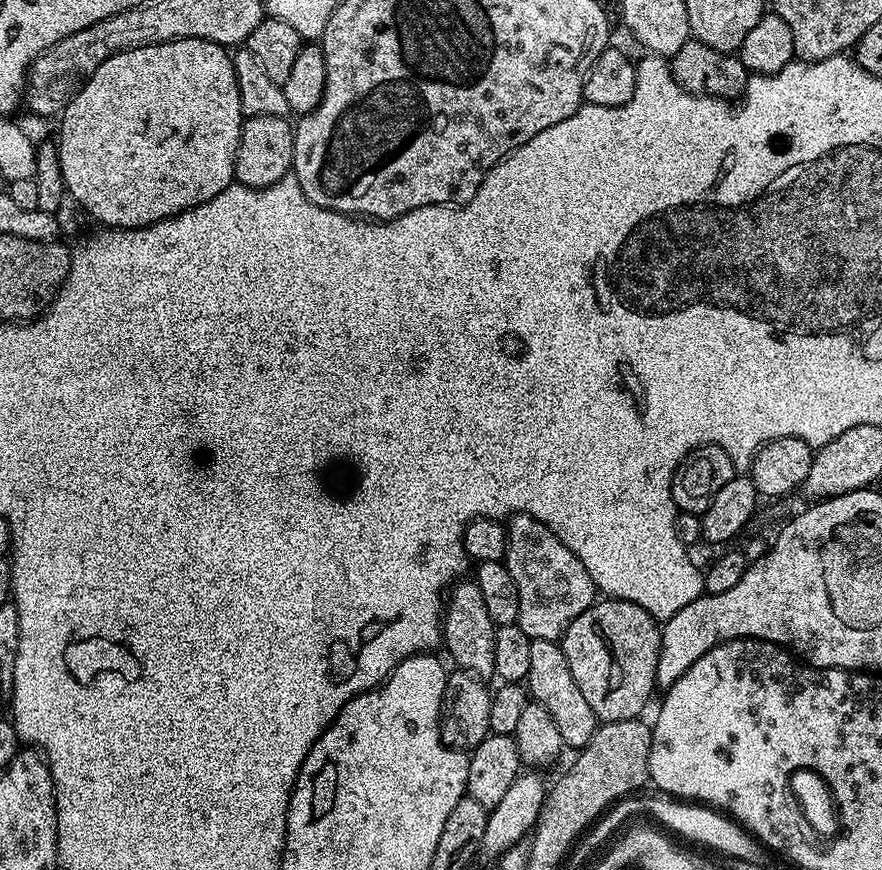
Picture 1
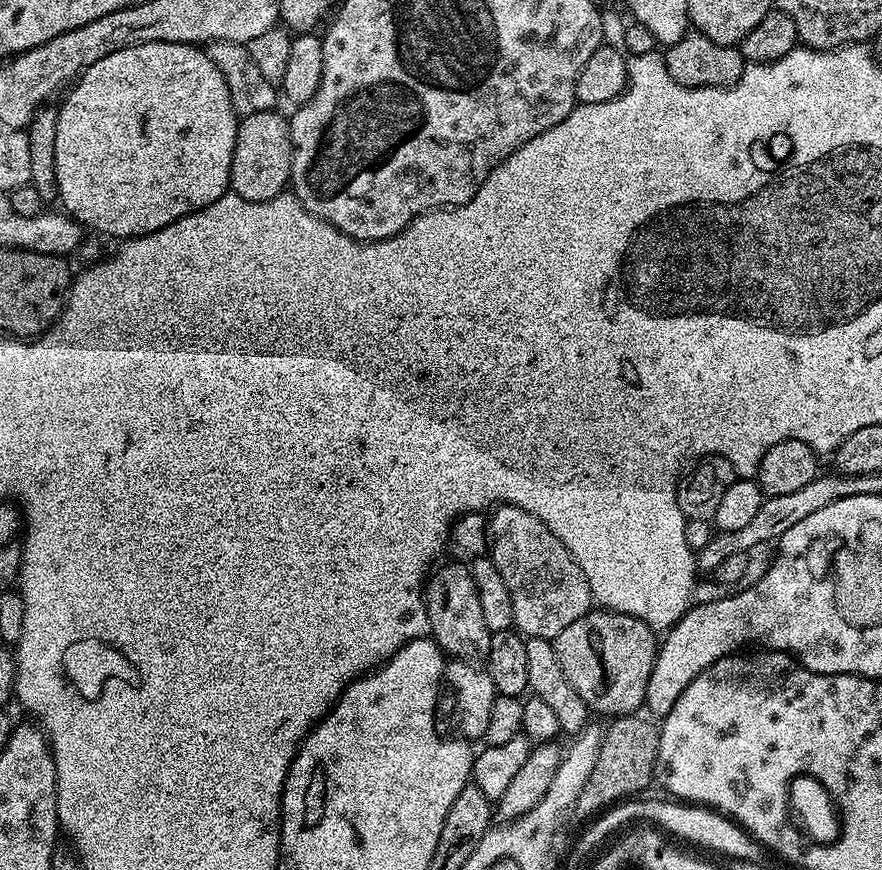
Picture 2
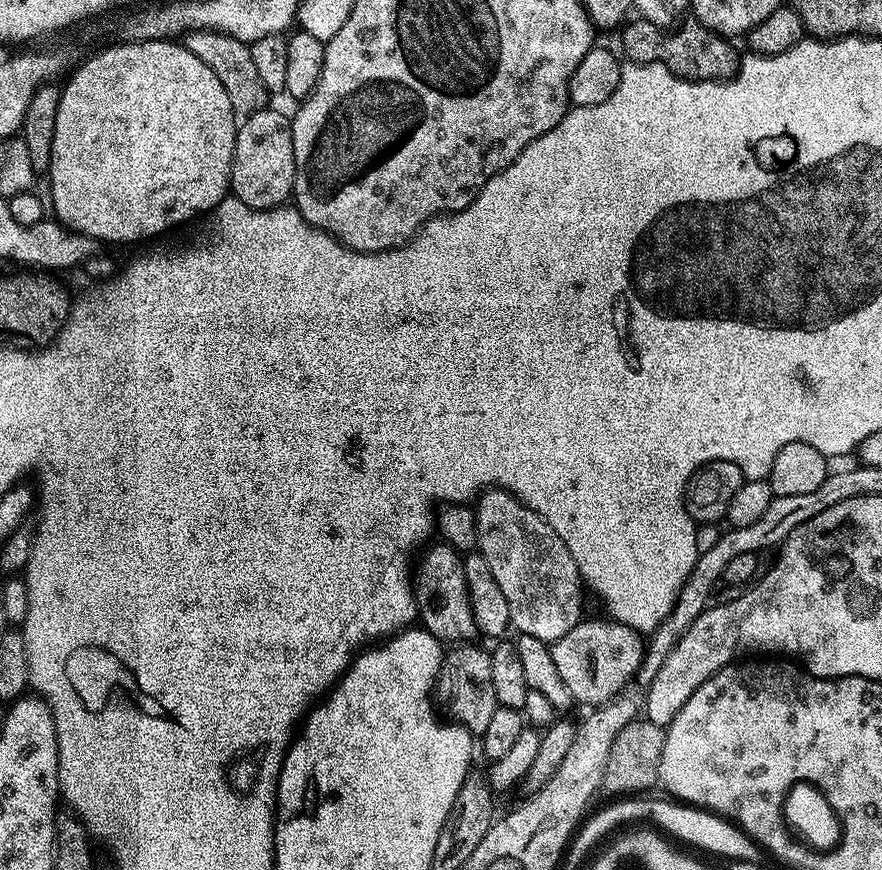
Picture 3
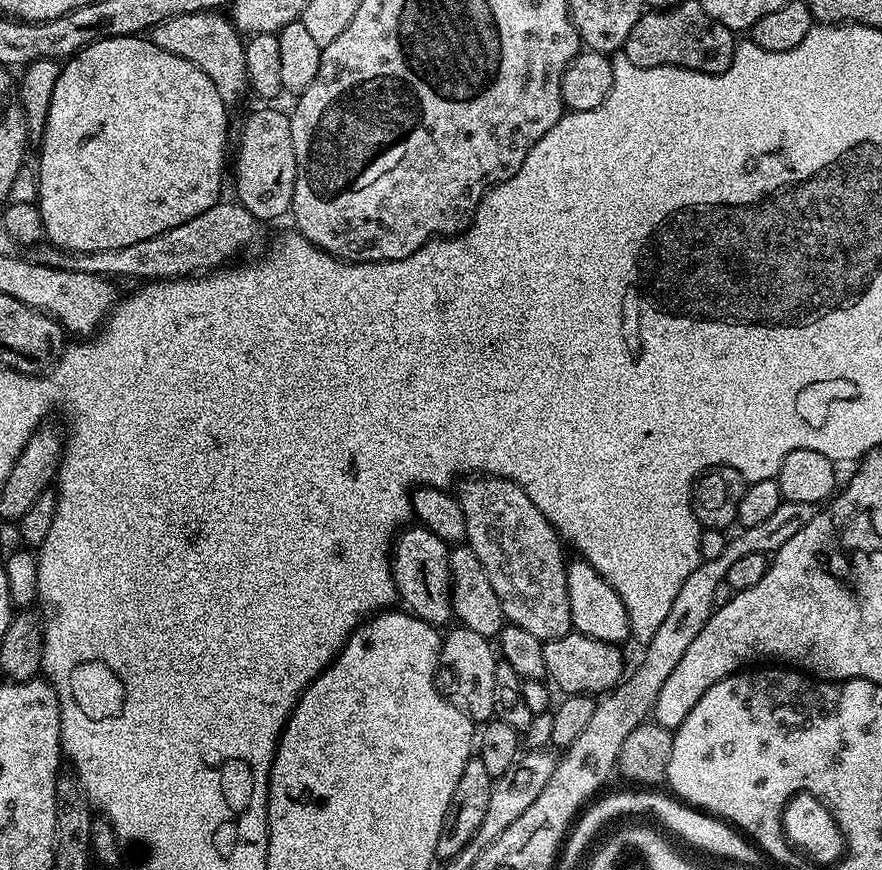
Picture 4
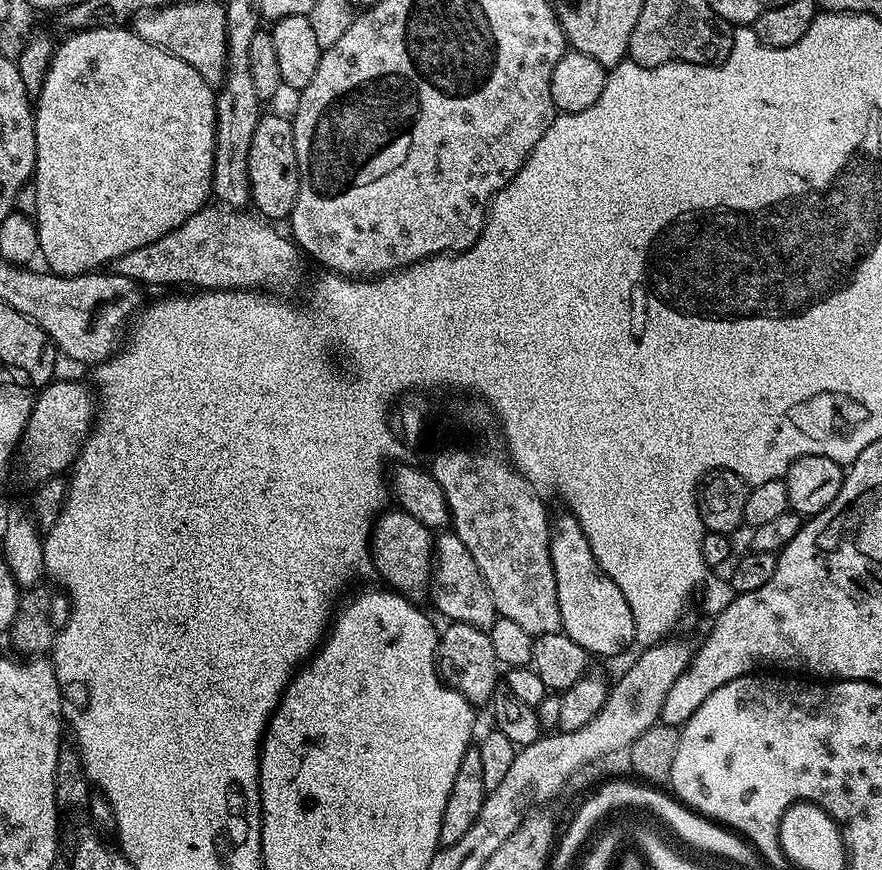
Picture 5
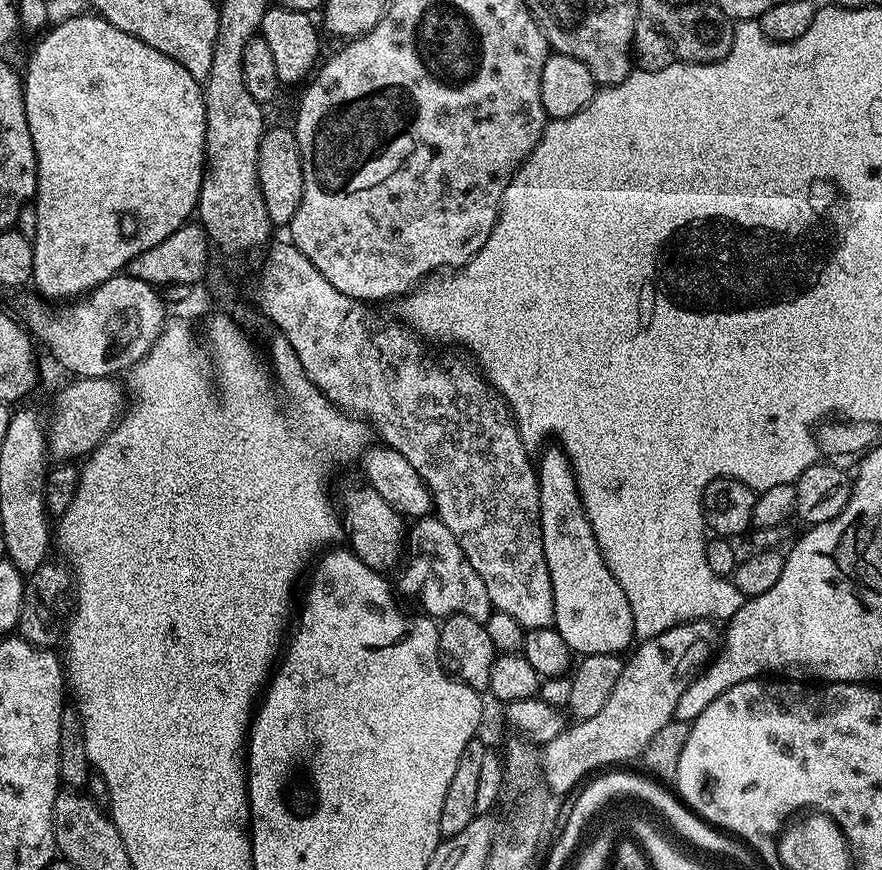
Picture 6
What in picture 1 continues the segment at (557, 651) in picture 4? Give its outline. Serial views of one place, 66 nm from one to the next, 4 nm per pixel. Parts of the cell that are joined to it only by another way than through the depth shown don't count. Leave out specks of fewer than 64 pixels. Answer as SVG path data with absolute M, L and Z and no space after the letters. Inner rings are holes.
M611 598L597 599L596 603L590 605L582 614L578 614L578 618L574 618L574 622L570 622L570 626L564 631L564 635L560 637L558 643L560 649L566 654L566 663L570 666L570 674L574 674L574 683L578 685L578 690L582 690L583 696L586 697L586 703L590 705L590 710L594 710L597 721L618 722L619 720L634 720L645 715L643 713L644 707L647 706L648 699L652 696L652 691L657 691L658 688L656 671L658 670L661 631L661 625L649 612L642 610L642 606L638 606L634 602L613 600Z

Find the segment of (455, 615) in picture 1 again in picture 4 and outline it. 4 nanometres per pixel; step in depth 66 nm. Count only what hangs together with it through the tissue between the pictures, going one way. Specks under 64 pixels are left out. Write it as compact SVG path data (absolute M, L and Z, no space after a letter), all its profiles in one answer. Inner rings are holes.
M408 526L395 537L390 553L392 558L392 581L396 587L396 595L402 601L403 607L419 620L425 620L430 625L441 626L447 620L453 619L452 615L452 579L448 569L449 545L444 543L438 534L423 526Z

